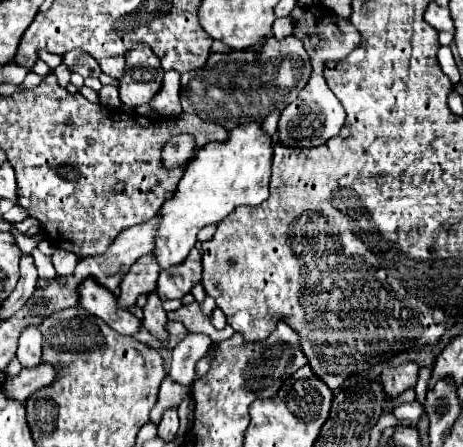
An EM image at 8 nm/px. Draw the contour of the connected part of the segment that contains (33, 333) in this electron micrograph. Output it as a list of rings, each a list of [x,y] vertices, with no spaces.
[[[27,326],[19,336],[17,358],[23,366],[33,368],[41,364],[41,332],[37,326]]]

